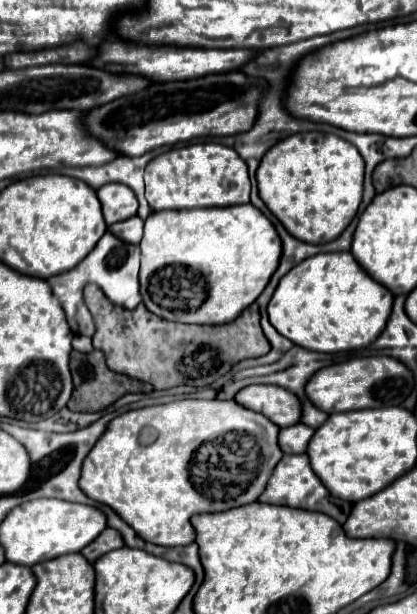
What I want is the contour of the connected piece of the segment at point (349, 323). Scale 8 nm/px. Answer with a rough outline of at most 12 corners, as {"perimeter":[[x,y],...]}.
{"perimeter":[[349,251],[319,253],[267,313],[295,345],[367,347],[393,295]]}

